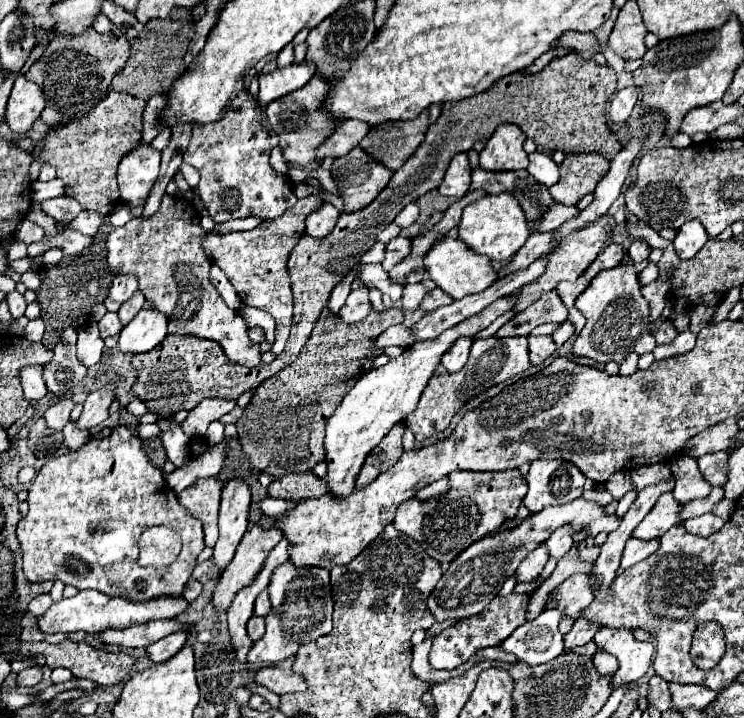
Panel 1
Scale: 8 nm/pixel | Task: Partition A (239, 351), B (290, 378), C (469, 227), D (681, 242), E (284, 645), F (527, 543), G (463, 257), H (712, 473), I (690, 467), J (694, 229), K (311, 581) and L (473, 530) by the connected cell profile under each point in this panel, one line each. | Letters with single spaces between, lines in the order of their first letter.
A
B
C
D J
E K
F
G
H
I
L

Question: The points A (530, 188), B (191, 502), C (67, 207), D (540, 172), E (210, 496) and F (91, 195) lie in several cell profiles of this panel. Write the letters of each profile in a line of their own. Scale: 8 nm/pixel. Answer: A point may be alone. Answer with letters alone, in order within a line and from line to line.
A
B E
C
D
F

